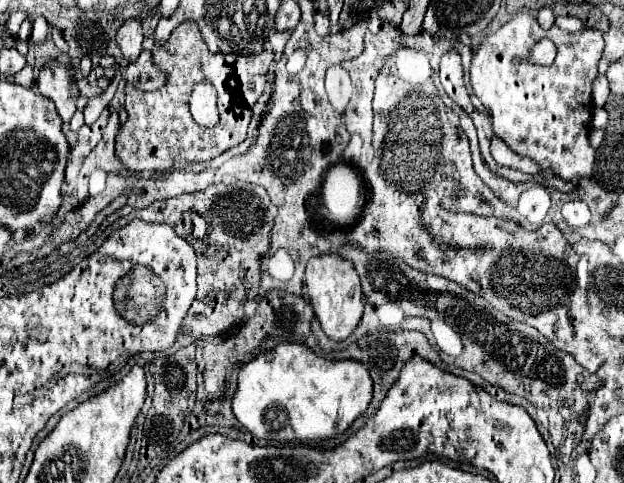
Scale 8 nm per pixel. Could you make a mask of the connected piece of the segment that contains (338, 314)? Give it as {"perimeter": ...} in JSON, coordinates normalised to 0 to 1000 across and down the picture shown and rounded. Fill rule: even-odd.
{"perimeter":[[[516,528],[494,540],[487,590],[494,594],[494,623],[516,673],[516,685],[532,706],[554,706],[574,677],[583,652],[583,619],[577,598],[577,578],[567,553],[542,528]]]}

